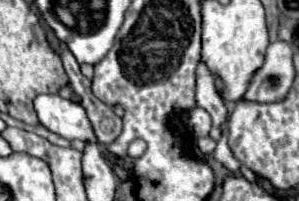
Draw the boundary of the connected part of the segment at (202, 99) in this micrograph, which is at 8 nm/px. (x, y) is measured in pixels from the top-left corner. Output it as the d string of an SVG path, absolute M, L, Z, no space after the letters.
M201 62L197 68L197 106L205 108L211 118L213 118L213 128L211 128L211 138L219 140L221 138L221 126L227 122L227 106L225 102L219 98L217 88L215 88L215 80L209 74L207 66Z

